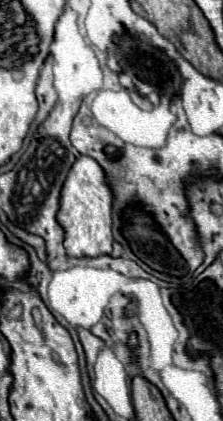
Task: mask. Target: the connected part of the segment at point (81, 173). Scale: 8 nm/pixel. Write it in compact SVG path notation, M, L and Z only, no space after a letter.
M78 157L68 171L60 191L58 225L64 231L64 249L68 257L100 257L112 253L112 193L106 185L102 167L92 157Z

